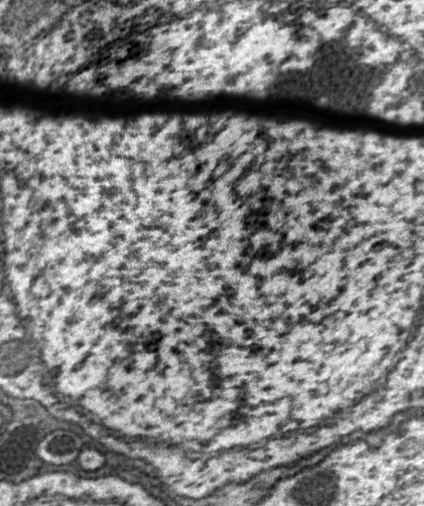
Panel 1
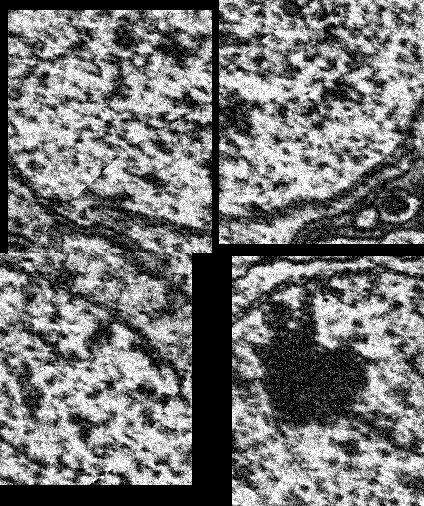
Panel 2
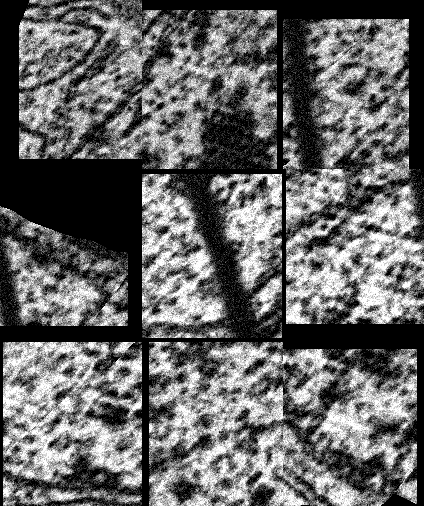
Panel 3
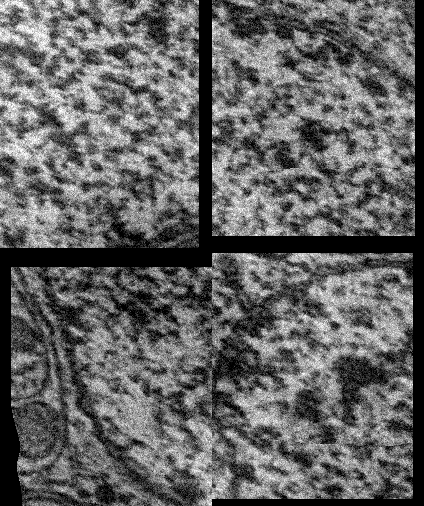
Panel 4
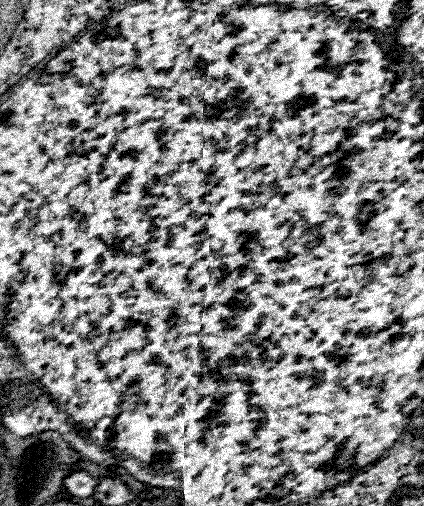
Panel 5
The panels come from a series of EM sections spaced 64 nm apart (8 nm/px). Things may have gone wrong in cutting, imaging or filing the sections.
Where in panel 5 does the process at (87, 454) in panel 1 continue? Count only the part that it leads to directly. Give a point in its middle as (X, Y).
(110, 493)

